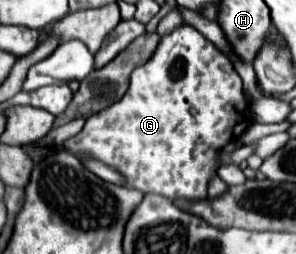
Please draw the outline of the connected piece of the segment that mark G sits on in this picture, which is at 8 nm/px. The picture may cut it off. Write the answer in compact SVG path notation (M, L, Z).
M184 25L164 35L152 59L132 73L126 95L108 109L88 117L82 131L62 143L62 147L82 163L94 159L112 167L124 177L124 187L156 193L172 201L196 199L208 195L208 183L216 177L224 145L238 139L252 123L250 101L244 97L242 79L230 59L194 27Z

